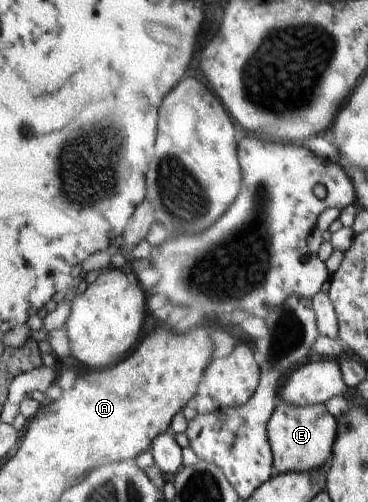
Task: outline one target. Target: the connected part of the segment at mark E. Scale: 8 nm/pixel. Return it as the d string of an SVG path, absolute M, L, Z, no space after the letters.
M281 400L274 416L267 422L267 435L274 452L274 466L280 475L308 473L314 469L327 471L334 460L338 420L327 412L323 404L294 407Z

